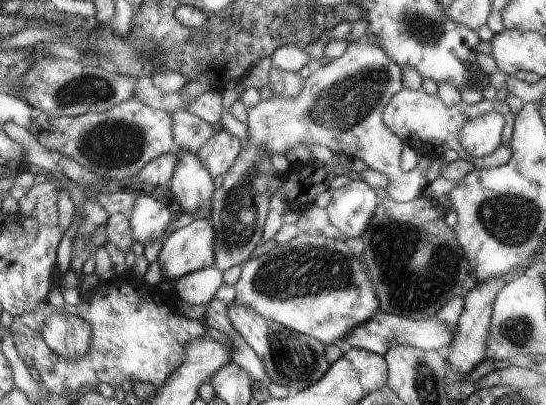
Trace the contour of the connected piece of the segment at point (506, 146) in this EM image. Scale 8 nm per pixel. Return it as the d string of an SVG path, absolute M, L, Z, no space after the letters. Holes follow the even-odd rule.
M403 88L386 107L384 120L386 126L402 137L405 143L414 149L417 153L425 154L430 158L440 159L444 150L455 150L458 153L458 158L472 162L476 168L482 169L486 167L499 167L504 166L510 162L513 152L513 136L515 133L515 119L517 114L512 112L512 108L508 104L495 99L481 100L473 105L466 104L466 102L458 102L453 106L448 106L438 93L428 94L426 90L422 88L417 90L410 90L410 88ZM490 112L500 112L504 114L504 118L507 120L507 126L504 128L502 138L504 138L504 144L492 152L488 156L473 157L469 152L466 152L466 148L460 144L460 130L474 118L484 116L484 114L490 114Z

